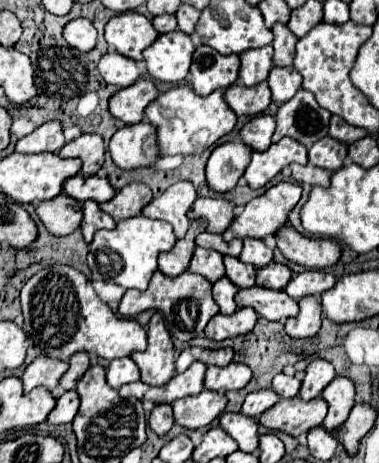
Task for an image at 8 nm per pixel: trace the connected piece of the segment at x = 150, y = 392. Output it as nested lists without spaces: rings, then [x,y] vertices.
[[[201,361],[193,363],[185,373],[175,375],[167,385],[163,387],[149,387],[143,381],[127,383],[121,387],[121,397],[137,397],[139,401],[153,401],[153,403],[173,403],[187,395],[197,395],[203,389],[203,377],[205,377],[207,365]]]

